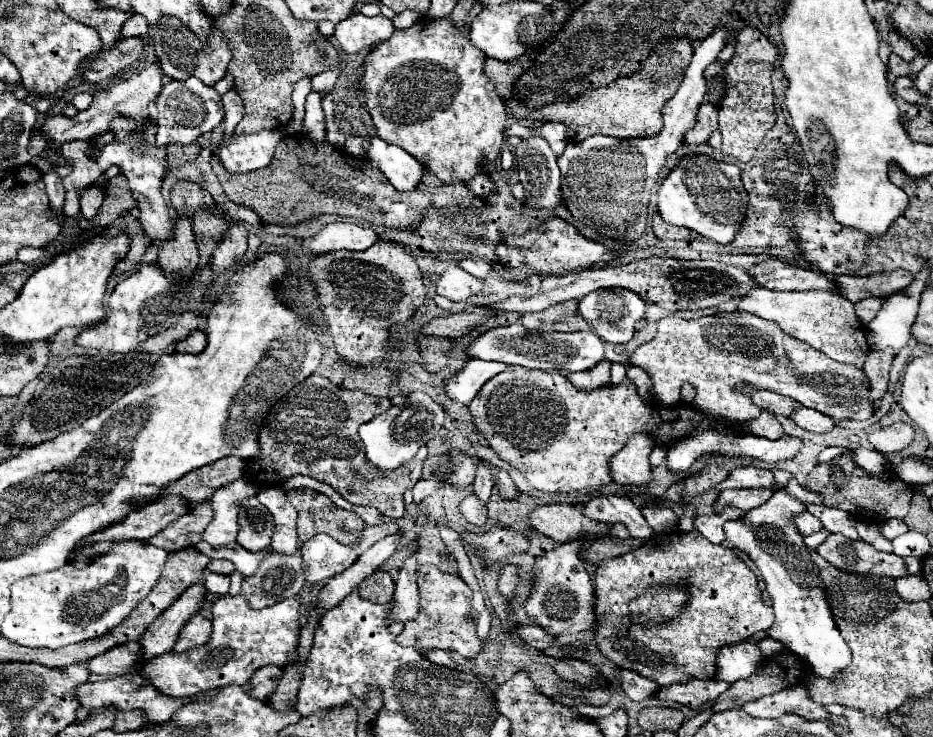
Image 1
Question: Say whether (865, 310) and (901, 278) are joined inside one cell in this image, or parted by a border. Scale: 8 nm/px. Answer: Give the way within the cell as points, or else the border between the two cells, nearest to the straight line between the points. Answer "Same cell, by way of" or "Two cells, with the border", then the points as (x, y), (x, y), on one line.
Two cells, with the border (855, 304), (856, 302), (863, 300), (865, 297), (872, 296), (880, 297), (884, 300)

